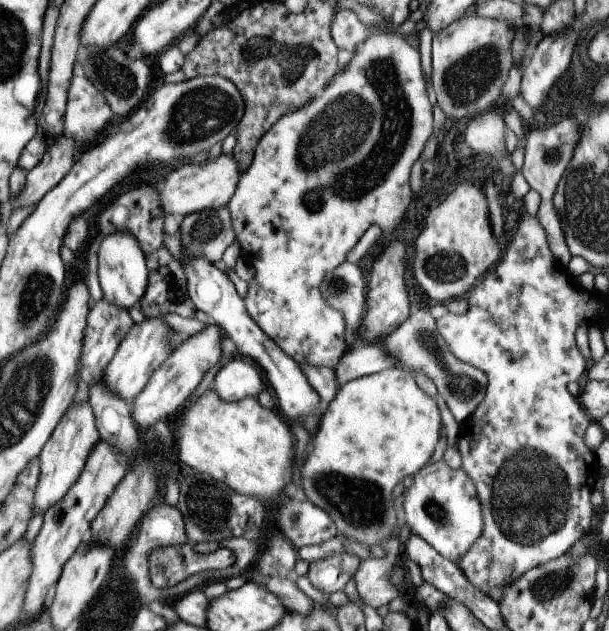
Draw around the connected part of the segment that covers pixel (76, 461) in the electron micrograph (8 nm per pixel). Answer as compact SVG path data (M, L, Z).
M89 402L74 404L72 408L68 408L64 412L52 430L52 435L48 436L48 440L44 442L38 456L39 474L34 494L32 494L32 514L34 512L44 514L48 508L52 507L52 504L62 500L62 496L68 492L68 488L71 488L72 484L76 482L76 478L80 476L86 458L98 441L99 435L94 426L94 416Z

